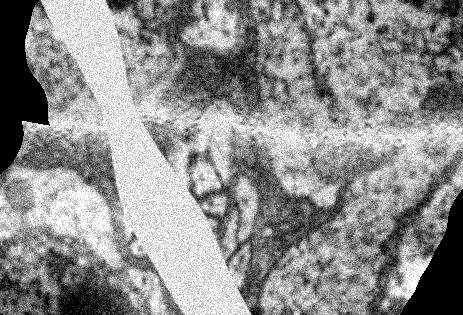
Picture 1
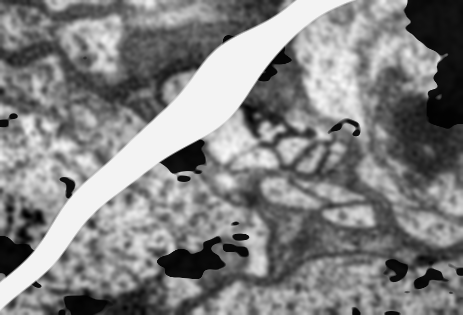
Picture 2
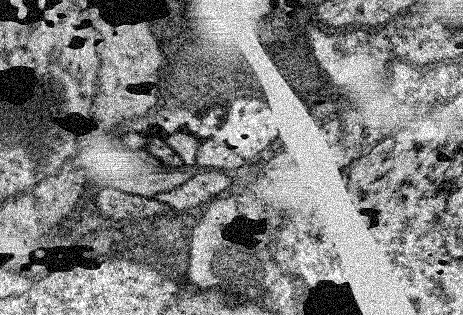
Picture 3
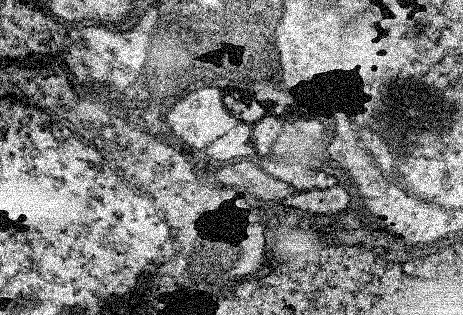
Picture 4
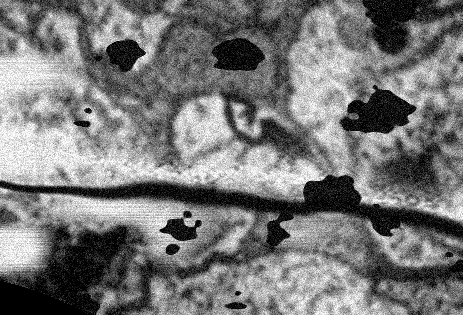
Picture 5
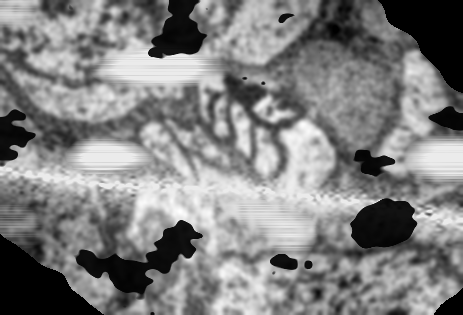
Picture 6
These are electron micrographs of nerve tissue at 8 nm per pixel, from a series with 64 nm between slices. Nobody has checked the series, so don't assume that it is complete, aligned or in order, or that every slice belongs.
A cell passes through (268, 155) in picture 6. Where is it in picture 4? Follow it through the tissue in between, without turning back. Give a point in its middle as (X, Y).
(238, 143)

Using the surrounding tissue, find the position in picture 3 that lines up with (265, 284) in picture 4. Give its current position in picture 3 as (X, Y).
(180, 299)

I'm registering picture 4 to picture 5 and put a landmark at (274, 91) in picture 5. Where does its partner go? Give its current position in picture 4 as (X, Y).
(267, 71)

